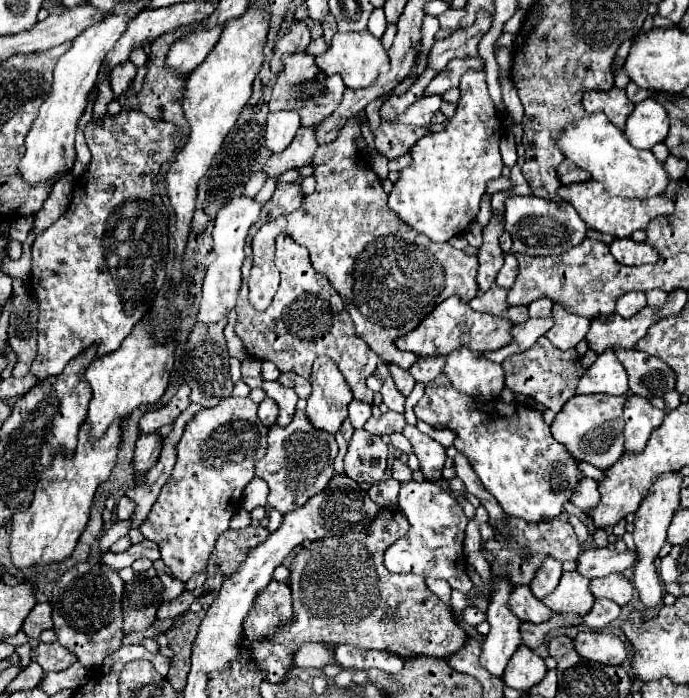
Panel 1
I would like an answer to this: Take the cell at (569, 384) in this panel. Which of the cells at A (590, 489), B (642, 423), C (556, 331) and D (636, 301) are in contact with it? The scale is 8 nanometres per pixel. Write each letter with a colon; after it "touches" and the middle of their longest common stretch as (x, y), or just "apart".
A: apart
B: apart
C: touches (556, 346)
D: apart

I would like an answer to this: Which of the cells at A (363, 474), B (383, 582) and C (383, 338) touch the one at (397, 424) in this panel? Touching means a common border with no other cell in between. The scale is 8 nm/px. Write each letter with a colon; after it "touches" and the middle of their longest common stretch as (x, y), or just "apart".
A: touches (371, 432)
B: apart
C: apart

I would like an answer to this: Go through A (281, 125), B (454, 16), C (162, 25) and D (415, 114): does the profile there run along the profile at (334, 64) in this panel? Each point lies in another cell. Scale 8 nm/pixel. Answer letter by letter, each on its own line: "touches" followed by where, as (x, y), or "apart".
A: apart
B: apart
C: apart
D: apart

